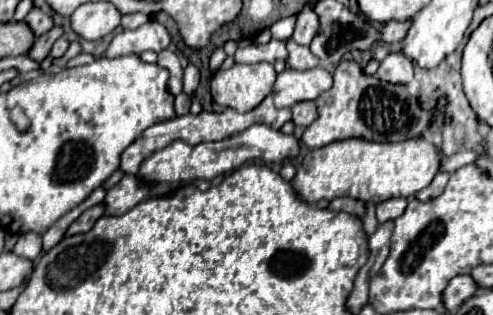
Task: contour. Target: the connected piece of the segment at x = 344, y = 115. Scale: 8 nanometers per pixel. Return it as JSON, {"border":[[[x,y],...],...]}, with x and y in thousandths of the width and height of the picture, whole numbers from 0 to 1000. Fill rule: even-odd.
{"border":[[[692,194],[675,232],[675,276],[643,314],[643,378],[611,429],[623,467],[659,467],[663,454],[732,435],[744,448],[817,448],[858,422],[874,365],[850,340],[850,314],[817,270],[789,270],[736,232],[720,194]]]}

